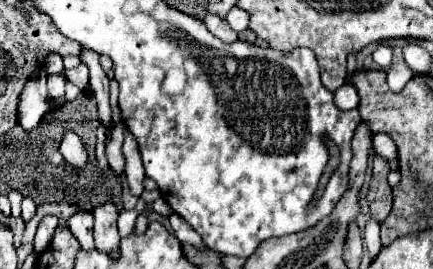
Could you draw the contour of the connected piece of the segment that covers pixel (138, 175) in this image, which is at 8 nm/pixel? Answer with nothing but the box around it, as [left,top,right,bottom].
[124,130,144,196]

